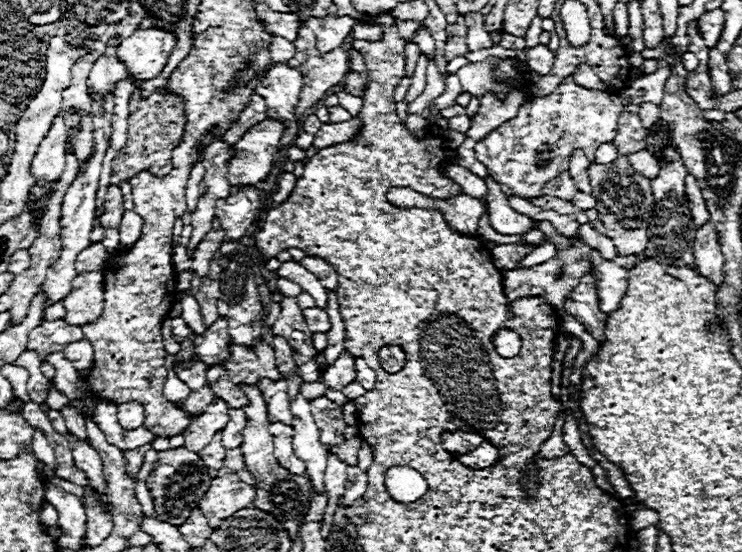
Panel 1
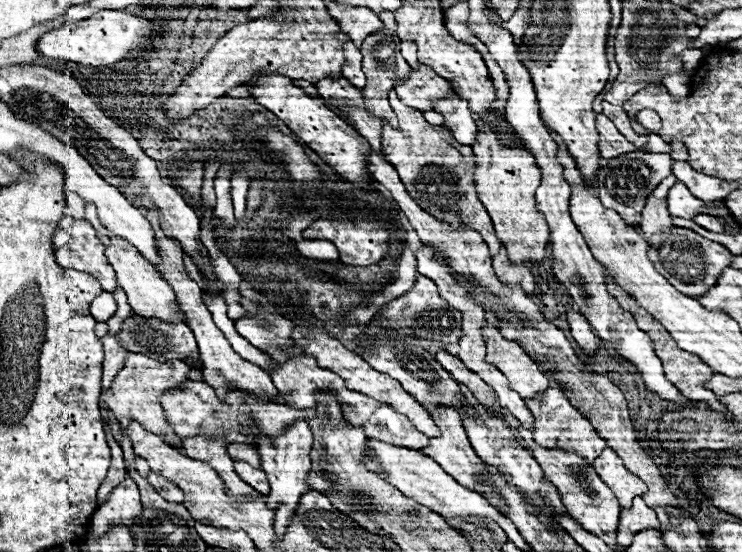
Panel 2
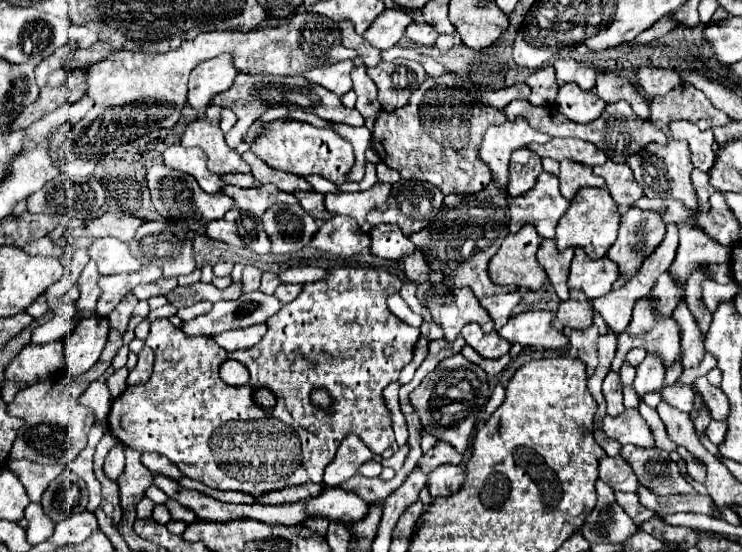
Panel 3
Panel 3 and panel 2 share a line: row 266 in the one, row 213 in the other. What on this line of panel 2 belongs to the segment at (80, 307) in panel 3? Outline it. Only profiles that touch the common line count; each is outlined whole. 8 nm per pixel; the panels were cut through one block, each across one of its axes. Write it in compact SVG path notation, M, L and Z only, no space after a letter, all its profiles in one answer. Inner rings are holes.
M86 202L86 214L84 220L88 220L96 232L104 234L110 238L110 244L106 246L106 258L112 264L112 268L116 270L116 278L118 278L118 286L124 288L126 296L128 296L128 304L132 306L132 310L144 318L160 318L166 322L184 322L182 312L178 312L176 304L174 304L174 292L172 288L166 284L166 280L160 278L160 274L154 270L154 266L126 240L120 240L120 236L114 236L110 230L106 230L102 226L102 222L96 216L96 208L94 204Z

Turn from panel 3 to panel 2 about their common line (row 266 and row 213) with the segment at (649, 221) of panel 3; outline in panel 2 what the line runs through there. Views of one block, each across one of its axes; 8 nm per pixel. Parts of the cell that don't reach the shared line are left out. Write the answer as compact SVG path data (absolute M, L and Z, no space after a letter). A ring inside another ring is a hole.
M640 152L618 156L614 160L600 160L600 168L596 172L596 190L602 204L606 208L616 210L628 222L628 226L638 228L644 202L648 194L660 184L660 180L672 174L670 164L674 164L670 154L640 154Z

